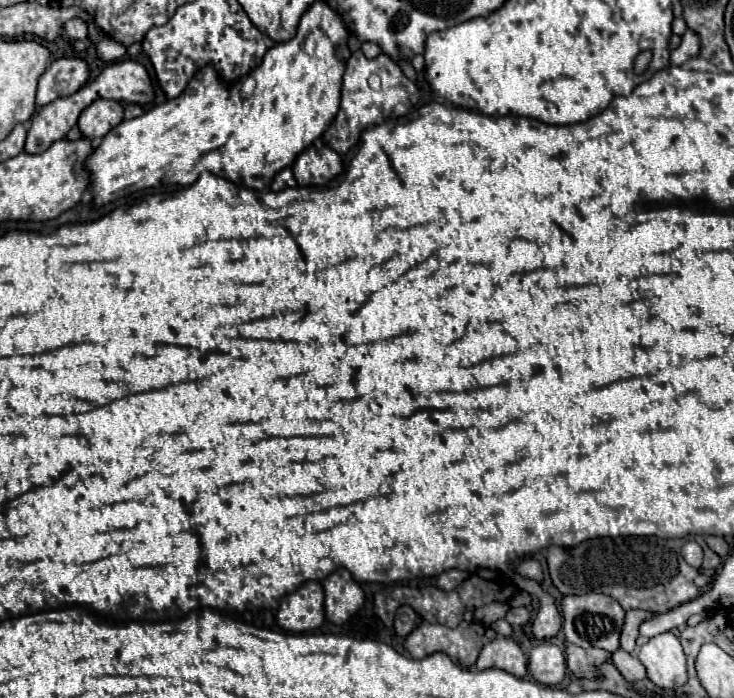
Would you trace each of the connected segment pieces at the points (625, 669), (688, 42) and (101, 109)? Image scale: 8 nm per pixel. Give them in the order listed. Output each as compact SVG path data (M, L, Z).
M621 648L617 652L613 652L611 660L617 666L617 670L623 674L623 678L629 682L637 682L637 680L643 680L647 676L645 666L639 662L639 658L631 656L629 652L625 652Z
M687 30L683 34L683 40L681 40L681 46L677 50L671 52L671 62L675 66L683 66L687 64L687 60L695 58L701 50L701 44L699 44L699 36L693 32L693 30Z
M95 100L79 116L81 136L87 140L101 140L113 126L123 120L123 106L113 100Z

